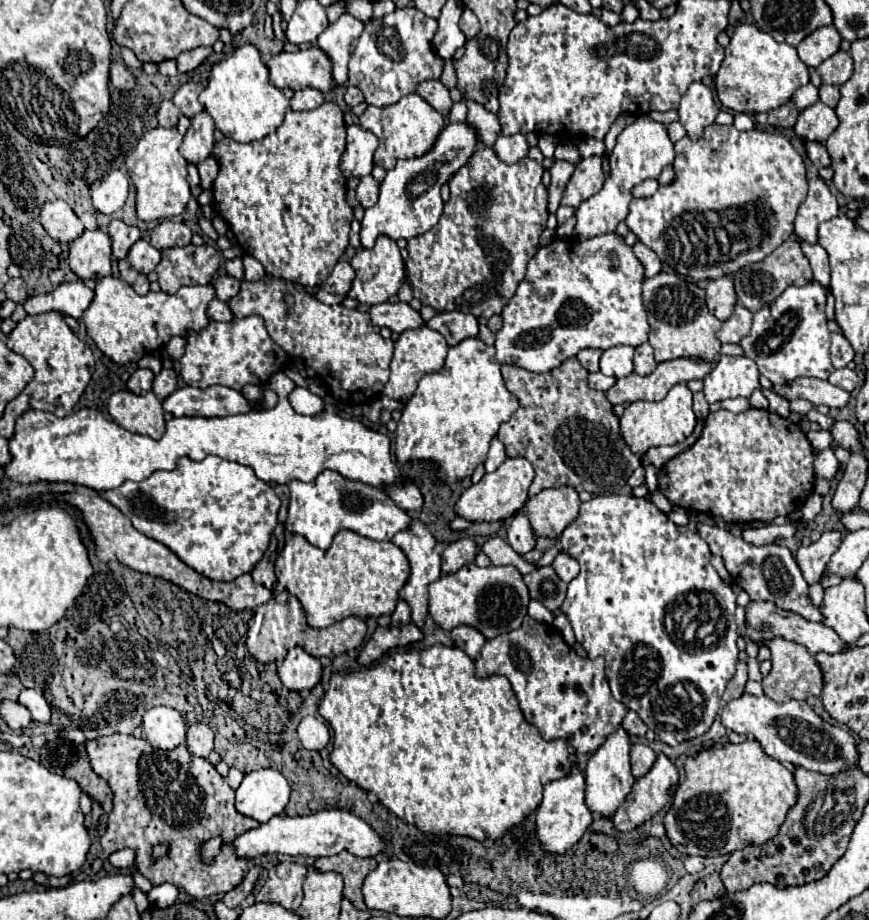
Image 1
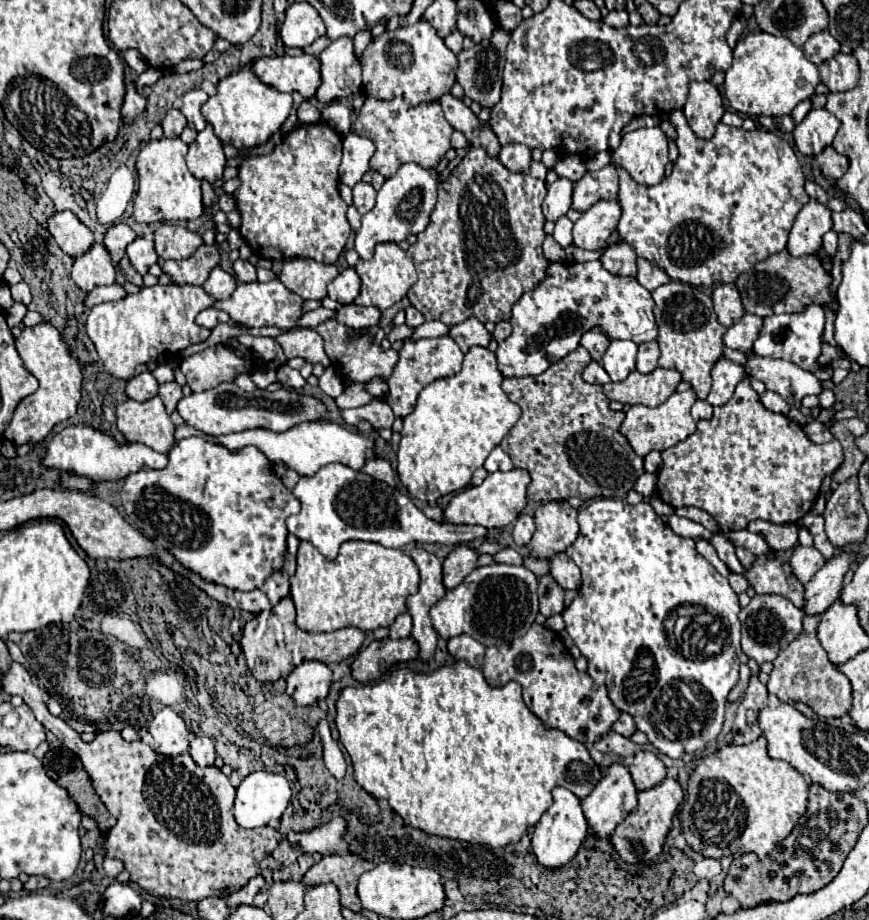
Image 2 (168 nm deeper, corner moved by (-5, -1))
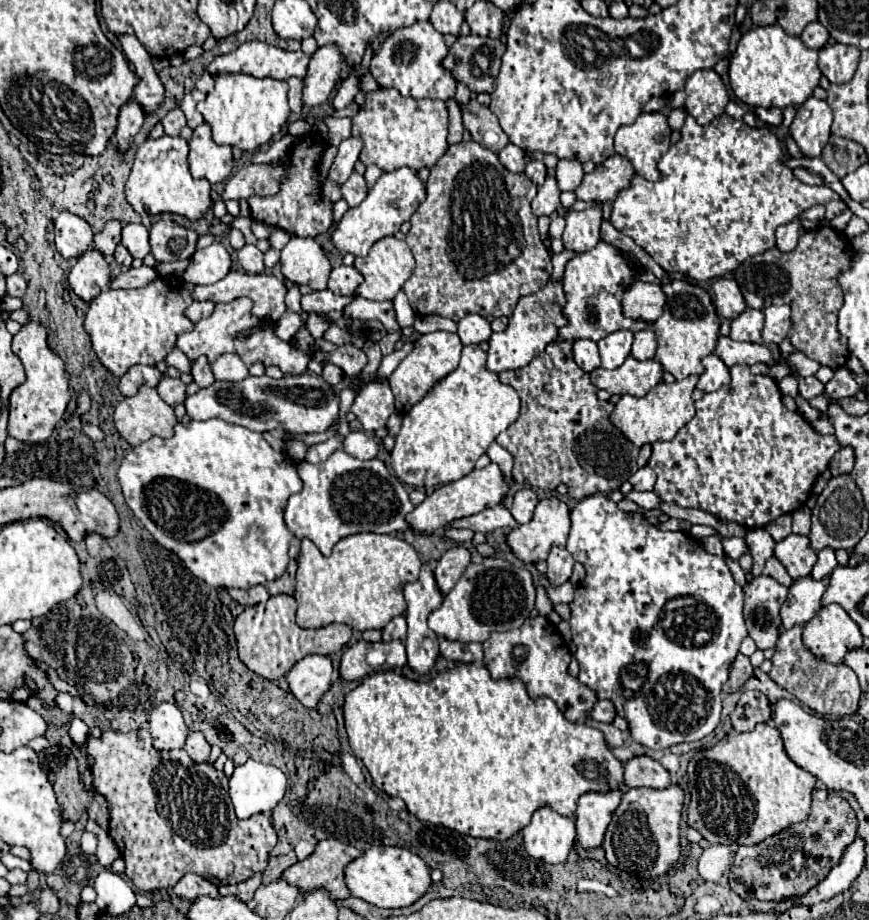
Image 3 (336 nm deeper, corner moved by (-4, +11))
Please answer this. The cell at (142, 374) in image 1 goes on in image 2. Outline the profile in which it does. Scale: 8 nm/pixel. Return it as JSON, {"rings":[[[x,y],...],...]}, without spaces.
{"rings":[[[143,372],[143,374],[137,374],[133,376],[129,382],[127,382],[127,396],[131,400],[137,400],[137,402],[145,402],[153,396],[157,396],[157,390],[159,390],[159,384],[157,380],[153,378],[151,372]]]}

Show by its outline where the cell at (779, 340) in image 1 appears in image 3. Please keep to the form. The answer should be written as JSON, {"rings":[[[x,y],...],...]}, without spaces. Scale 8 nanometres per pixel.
{"rings":[[[768,306],[764,308],[764,328],[762,328],[762,340],[764,344],[782,344],[782,340],[788,338],[788,332],[792,328],[790,318],[790,306]]]}

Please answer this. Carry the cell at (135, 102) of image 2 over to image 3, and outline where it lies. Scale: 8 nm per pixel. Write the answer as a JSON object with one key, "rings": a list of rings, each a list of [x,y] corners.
{"rings":[[[130,98],[122,108],[120,108],[120,114],[118,114],[118,128],[116,128],[116,140],[118,140],[118,148],[124,150],[130,146],[134,134],[140,130],[142,126],[142,120],[144,120],[144,110],[142,106]]]}

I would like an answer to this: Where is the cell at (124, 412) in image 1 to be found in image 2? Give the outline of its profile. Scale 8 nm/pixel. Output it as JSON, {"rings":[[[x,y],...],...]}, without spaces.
{"rings":[[[159,396],[135,402],[127,400],[117,406],[117,428],[127,442],[139,442],[155,452],[169,452],[175,444],[175,424]]]}

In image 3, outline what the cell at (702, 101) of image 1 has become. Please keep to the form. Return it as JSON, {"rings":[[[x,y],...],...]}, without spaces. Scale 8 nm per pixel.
{"rings":[[[698,70],[686,82],[686,110],[702,126],[708,126],[724,112],[728,104],[728,90],[714,70]]]}

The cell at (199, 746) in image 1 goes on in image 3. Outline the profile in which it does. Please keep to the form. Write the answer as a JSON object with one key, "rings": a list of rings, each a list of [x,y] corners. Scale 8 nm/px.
{"rings":[[[190,732],[184,744],[184,750],[194,762],[208,762],[210,760],[210,744],[206,742],[202,732]]]}

